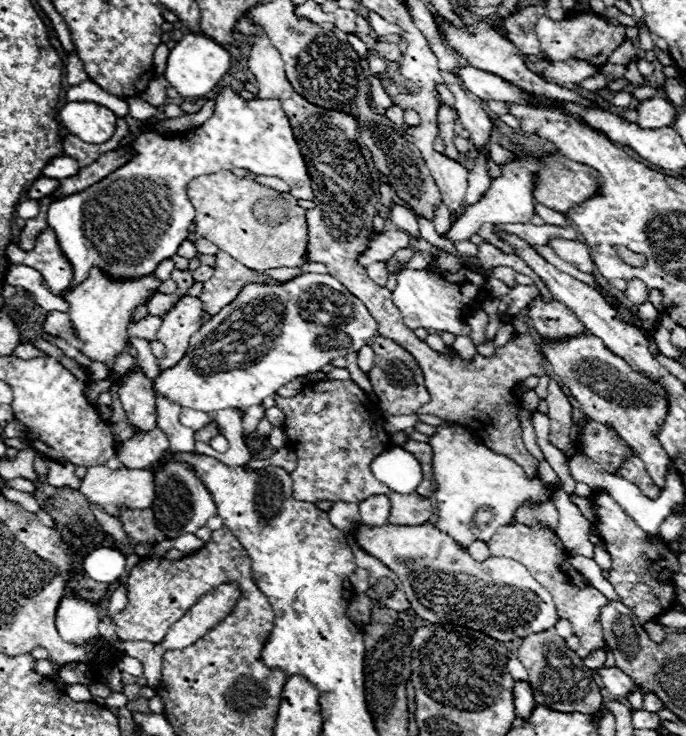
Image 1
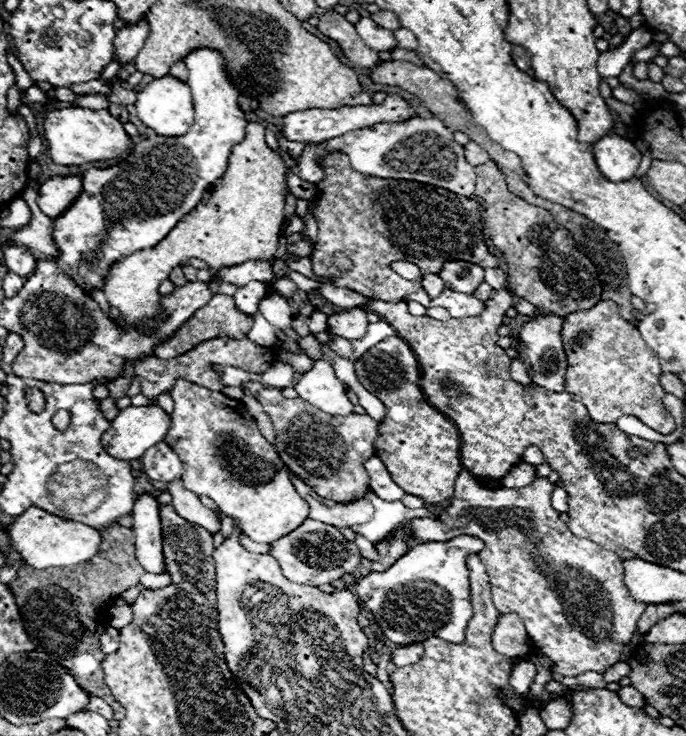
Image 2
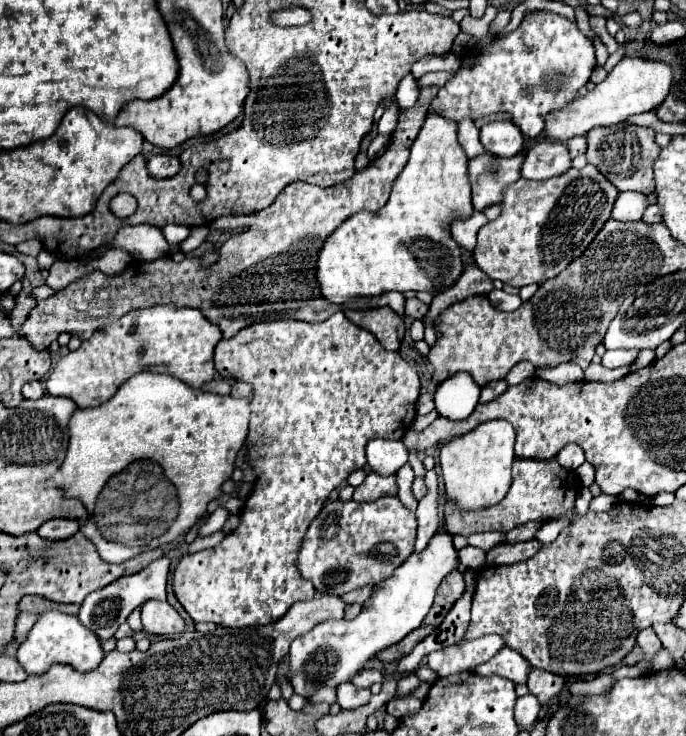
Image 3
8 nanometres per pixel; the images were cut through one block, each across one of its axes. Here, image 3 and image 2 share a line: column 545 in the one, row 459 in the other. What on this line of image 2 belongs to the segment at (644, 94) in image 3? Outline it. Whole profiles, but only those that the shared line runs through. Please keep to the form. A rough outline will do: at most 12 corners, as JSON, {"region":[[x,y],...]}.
{"region":[[156,404],[128,406],[104,450],[136,460],[164,440],[172,418]]}

